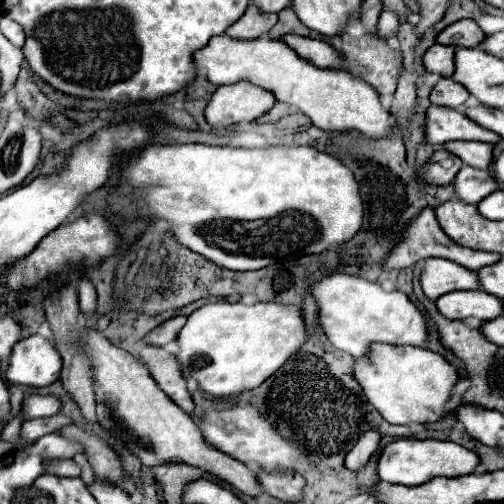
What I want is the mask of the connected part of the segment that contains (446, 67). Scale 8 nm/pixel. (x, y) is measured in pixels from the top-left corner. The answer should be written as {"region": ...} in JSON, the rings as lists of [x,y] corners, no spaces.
{"region":[[[433,44],[423,56],[423,66],[439,76],[453,76],[455,70],[453,62],[455,62],[455,48],[443,44]]]}

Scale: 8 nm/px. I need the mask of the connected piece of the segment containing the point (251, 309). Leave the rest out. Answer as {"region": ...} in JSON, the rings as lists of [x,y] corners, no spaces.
{"region":[[[215,302],[205,304],[203,308],[195,310],[187,324],[181,328],[177,342],[179,354],[177,360],[181,364],[191,366],[191,376],[197,380],[199,388],[211,396],[231,396],[243,390],[253,390],[263,384],[271,374],[275,374],[293,354],[297,354],[303,344],[307,342],[309,334],[303,322],[303,310],[293,304],[277,304],[277,302],[257,302],[257,304],[243,304],[243,302]]]}

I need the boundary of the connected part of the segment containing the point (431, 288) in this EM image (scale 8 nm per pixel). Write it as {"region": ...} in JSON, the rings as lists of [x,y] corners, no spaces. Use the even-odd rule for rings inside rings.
{"region":[[[429,258],[425,264],[425,270],[421,274],[421,286],[427,298],[437,300],[439,296],[453,292],[453,290],[465,290],[463,286],[469,286],[467,290],[479,290],[479,276],[477,272],[455,264],[445,258]]]}

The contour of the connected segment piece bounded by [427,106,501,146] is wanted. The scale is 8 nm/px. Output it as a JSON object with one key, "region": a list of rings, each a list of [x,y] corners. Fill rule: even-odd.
{"region":[[[431,106],[427,110],[427,142],[437,146],[451,140],[483,140],[489,144],[497,144],[501,140],[499,134],[487,132],[487,128],[463,116],[453,108]],[[457,134],[487,134],[487,136],[457,136]]]}

